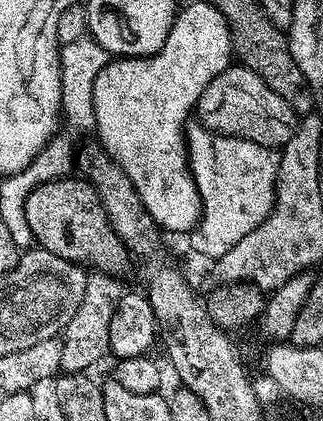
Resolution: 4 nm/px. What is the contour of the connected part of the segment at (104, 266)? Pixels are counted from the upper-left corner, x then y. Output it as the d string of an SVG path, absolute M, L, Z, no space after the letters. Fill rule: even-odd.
M72 179L48 181L26 198L26 219L35 243L50 254L58 254L58 258L66 258L85 269L123 277L130 261L127 246L120 241L118 234L114 234L96 189L87 179Z

